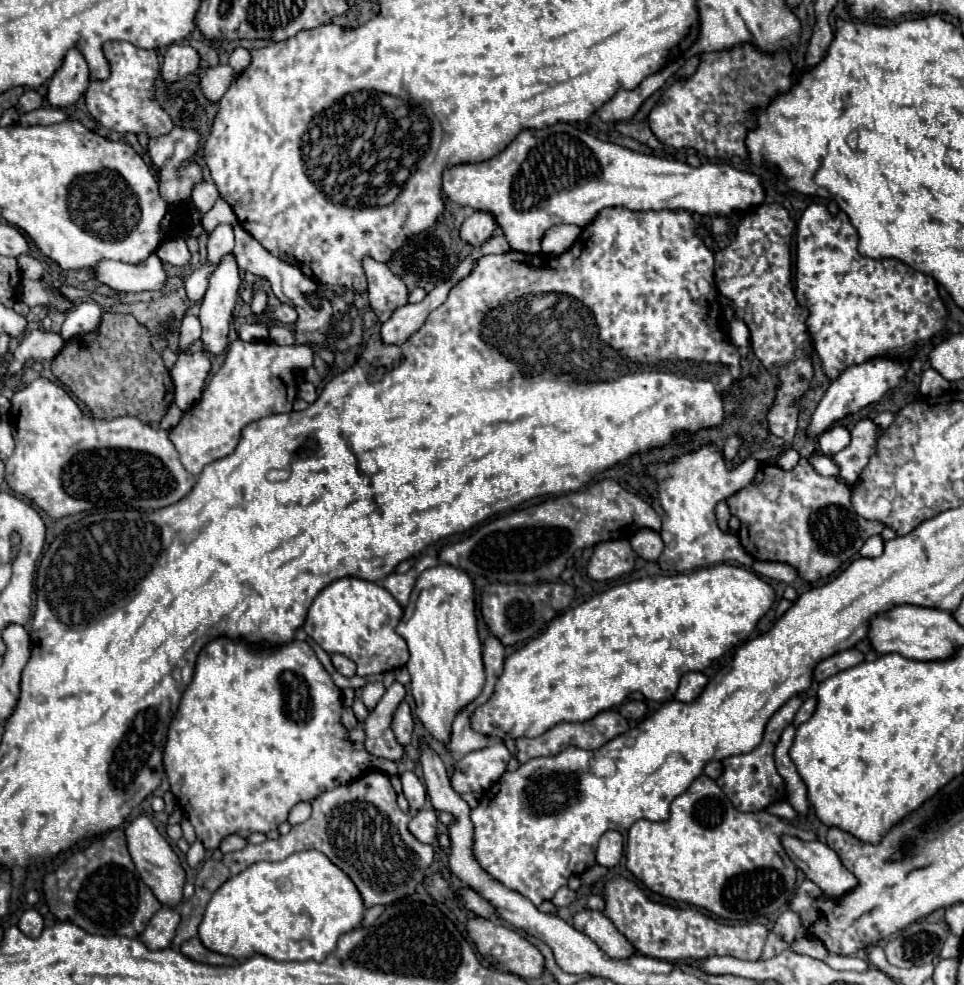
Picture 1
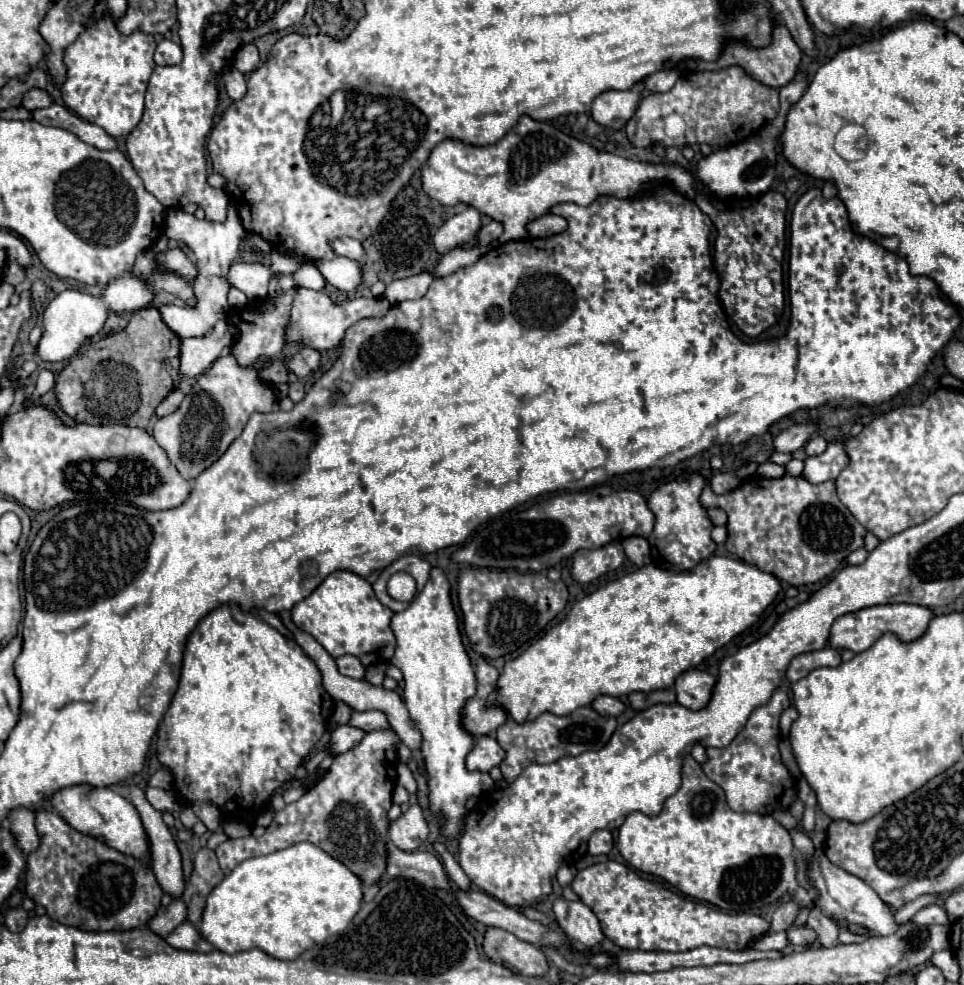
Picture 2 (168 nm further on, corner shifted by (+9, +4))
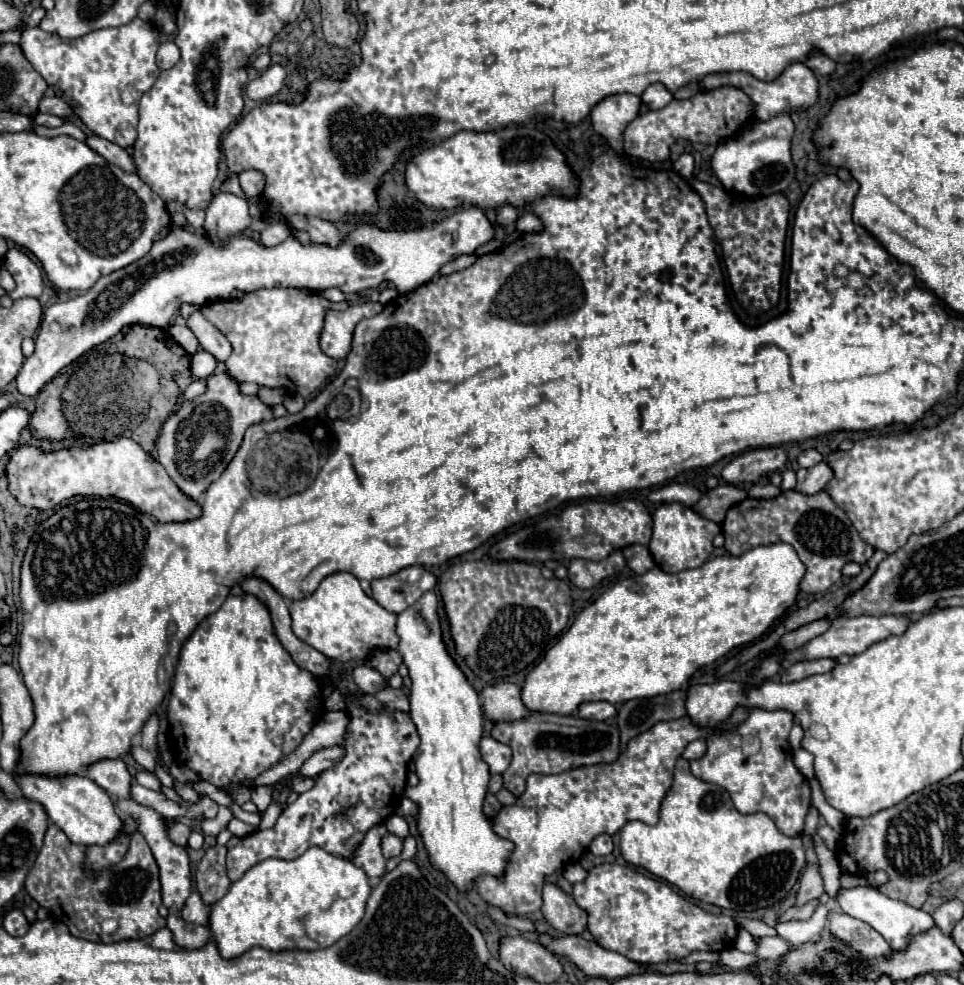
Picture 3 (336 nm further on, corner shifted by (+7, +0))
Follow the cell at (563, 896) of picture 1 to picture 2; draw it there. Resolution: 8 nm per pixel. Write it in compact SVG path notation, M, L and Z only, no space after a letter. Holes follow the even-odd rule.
M605 862L577 872L571 882L573 892L587 904L601 922L605 938L623 950L659 950L685 952L697 946L745 950L751 940L769 930L769 922L755 914L723 914L679 896L661 884L639 878L625 864Z

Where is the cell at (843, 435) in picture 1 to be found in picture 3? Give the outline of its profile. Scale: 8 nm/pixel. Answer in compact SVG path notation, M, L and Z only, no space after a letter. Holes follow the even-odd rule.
M805 450L805 452L797 458L797 462L799 462L801 468L811 468L811 466L815 466L815 464L821 462L821 454L819 454L817 450Z

